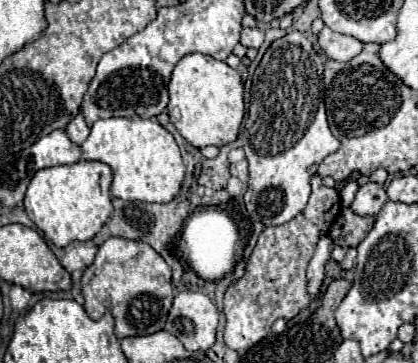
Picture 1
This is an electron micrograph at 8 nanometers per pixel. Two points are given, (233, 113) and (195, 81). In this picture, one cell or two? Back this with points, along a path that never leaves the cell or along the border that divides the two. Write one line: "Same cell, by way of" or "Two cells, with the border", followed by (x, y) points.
Same cell, by way of (227, 113), (217, 93)

